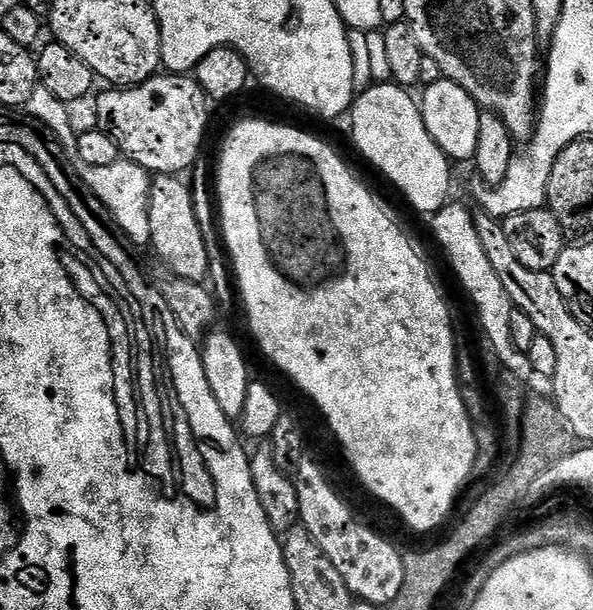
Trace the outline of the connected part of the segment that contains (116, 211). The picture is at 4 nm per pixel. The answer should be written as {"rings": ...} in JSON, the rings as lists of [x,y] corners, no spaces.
{"rings":[[[38,83],[32,91],[25,110],[33,119],[47,125],[56,134],[69,164],[79,173],[84,184],[104,202],[124,237],[128,241],[130,239],[133,243],[146,247],[150,240],[149,187],[152,179],[145,168],[124,158],[116,160],[111,166],[87,166],[87,162],[83,162],[79,157],[78,133],[73,130],[68,105],[55,98],[41,83]]]}

